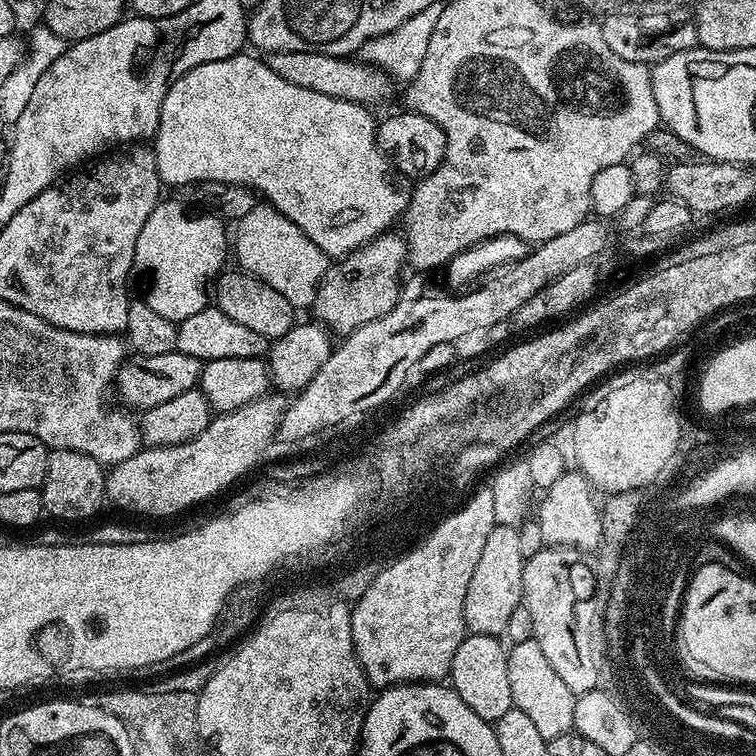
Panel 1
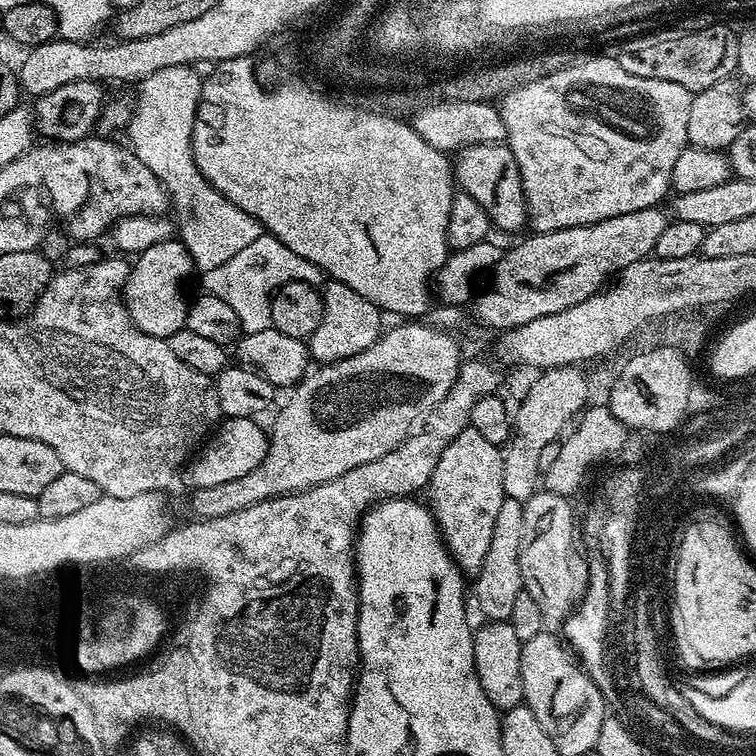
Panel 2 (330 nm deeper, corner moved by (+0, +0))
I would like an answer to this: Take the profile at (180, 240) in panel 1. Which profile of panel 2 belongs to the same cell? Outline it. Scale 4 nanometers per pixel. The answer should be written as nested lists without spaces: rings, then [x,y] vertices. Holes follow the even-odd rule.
[[[179,238],[158,242],[158,246],[150,246],[150,250],[139,253],[131,261],[128,281],[124,283],[124,304],[138,330],[166,338],[185,327],[189,301],[184,300],[184,279],[193,268],[191,255]]]

